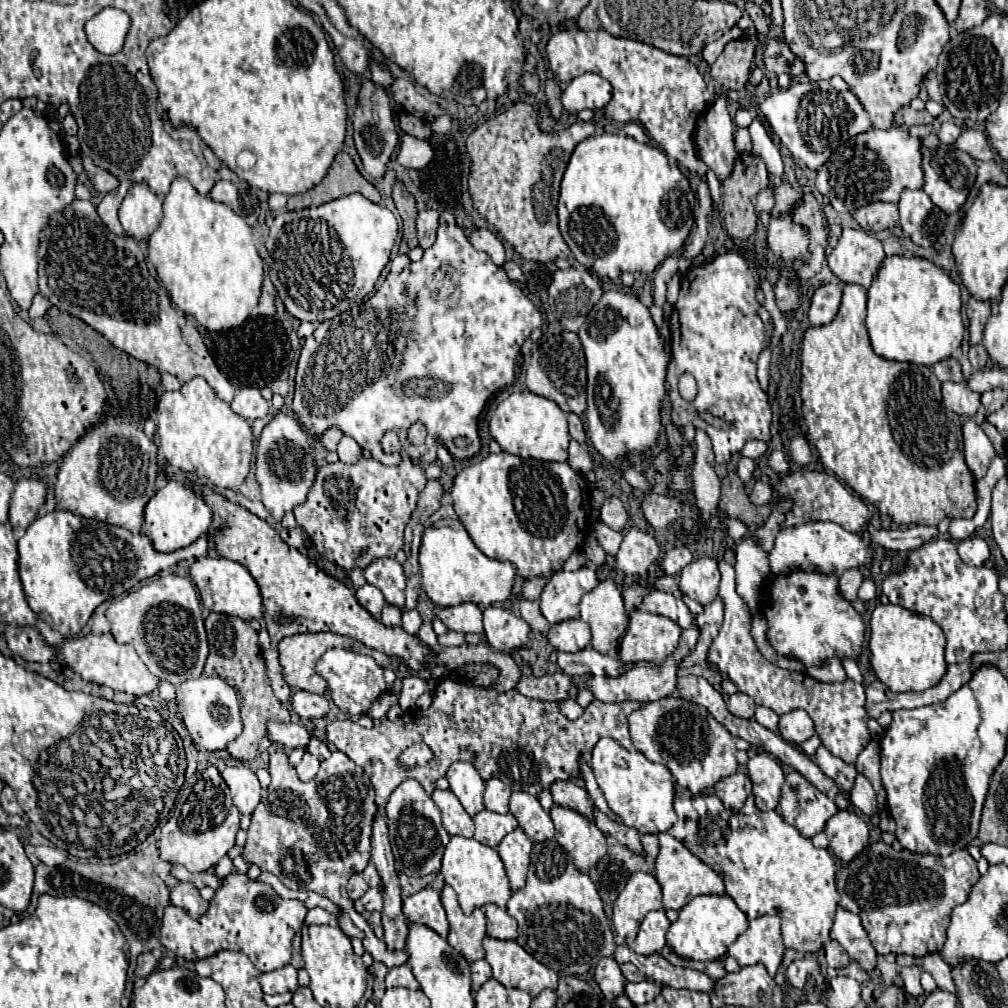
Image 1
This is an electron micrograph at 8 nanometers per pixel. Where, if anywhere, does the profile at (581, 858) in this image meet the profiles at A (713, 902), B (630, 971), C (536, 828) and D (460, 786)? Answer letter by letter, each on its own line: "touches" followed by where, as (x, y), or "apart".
A: apart
B: apart
C: touches (552, 822)
D: apart

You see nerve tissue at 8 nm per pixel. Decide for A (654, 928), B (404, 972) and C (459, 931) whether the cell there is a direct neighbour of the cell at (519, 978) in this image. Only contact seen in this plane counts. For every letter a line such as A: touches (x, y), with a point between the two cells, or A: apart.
A: apart
B: apart
C: touches (483, 947)

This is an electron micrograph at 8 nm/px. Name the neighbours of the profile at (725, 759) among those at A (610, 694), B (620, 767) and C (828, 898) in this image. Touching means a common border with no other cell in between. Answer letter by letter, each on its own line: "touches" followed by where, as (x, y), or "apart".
A: touches (658, 699)
B: touches (657, 763)
C: touches (702, 792)

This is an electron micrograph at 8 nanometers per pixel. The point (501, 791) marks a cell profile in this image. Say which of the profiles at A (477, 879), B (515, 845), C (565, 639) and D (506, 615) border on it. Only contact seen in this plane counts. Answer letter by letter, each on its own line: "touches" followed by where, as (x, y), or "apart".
A: apart
B: apart
C: apart
D: apart

